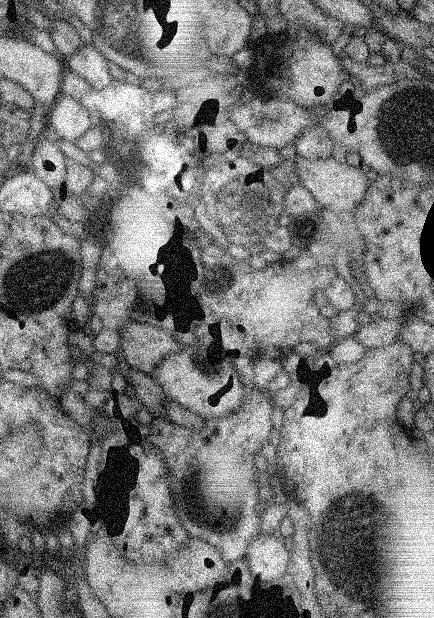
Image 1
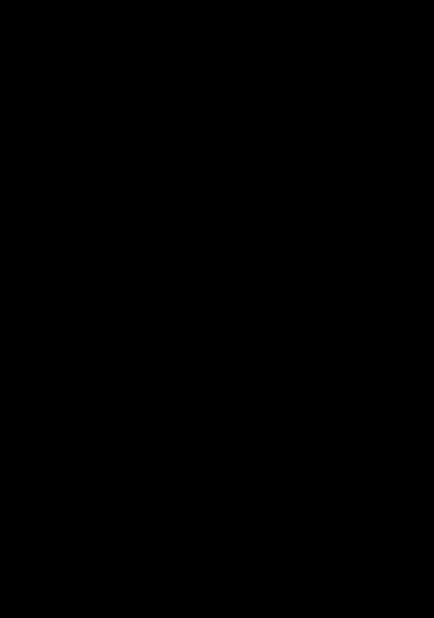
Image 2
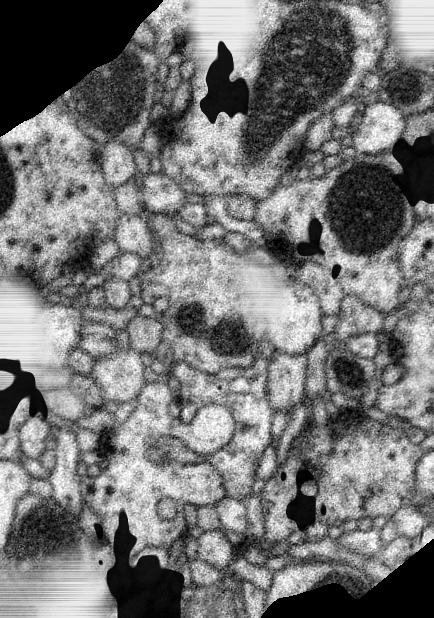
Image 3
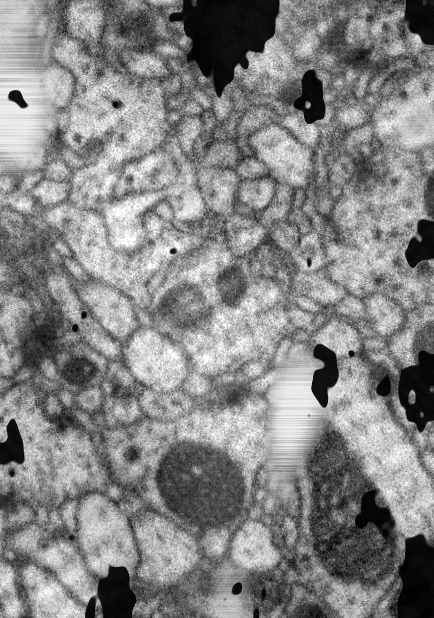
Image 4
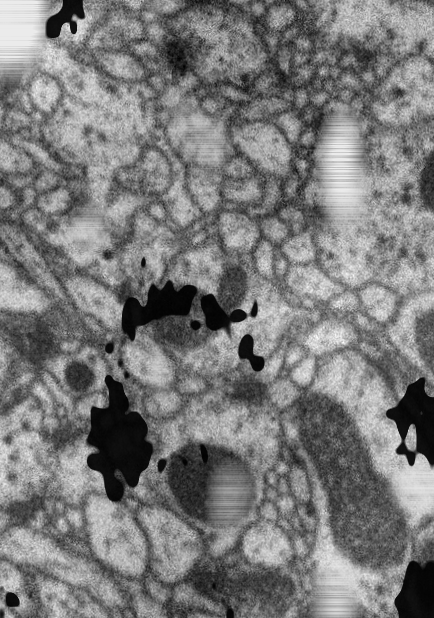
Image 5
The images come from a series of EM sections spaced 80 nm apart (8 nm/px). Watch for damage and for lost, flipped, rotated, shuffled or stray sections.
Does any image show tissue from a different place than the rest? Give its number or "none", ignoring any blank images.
none

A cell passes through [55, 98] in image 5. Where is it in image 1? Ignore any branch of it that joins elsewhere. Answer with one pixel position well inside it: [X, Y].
[70, 121]

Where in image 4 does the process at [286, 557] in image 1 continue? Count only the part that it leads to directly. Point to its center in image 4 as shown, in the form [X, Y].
[252, 551]

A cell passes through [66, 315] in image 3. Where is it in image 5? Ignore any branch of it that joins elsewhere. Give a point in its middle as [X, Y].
[264, 145]

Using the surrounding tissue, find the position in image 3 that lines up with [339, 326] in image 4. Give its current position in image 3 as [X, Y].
[153, 203]

